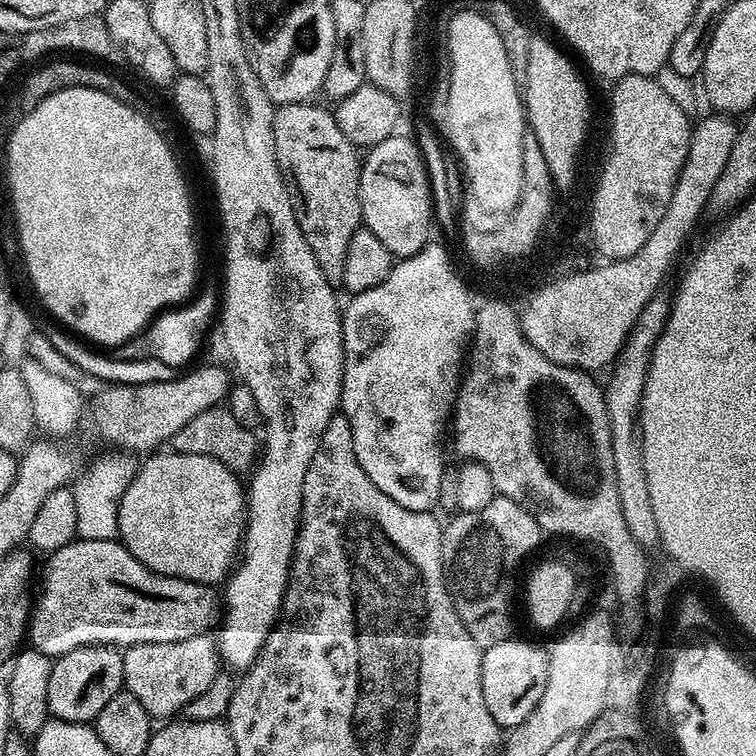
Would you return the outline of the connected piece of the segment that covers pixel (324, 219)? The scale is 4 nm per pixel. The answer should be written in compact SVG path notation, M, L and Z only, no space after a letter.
M316 102L302 104L281 104L274 111L274 154L288 187L288 197L296 212L296 221L306 238L306 246L314 254L314 262L318 262L318 270L322 270L322 278L333 286L343 285L346 270L346 250L350 246L350 238L362 227L360 215L360 170L361 157L356 157L358 148L349 142L345 134L338 128L333 113L319 108Z

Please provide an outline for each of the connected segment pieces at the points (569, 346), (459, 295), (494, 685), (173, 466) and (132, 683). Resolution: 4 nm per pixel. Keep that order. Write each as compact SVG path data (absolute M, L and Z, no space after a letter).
M728 114L711 115L705 120L695 121L686 162L670 194L666 214L662 214L658 226L654 226L650 238L646 238L647 248L635 259L630 257L629 263L622 261L598 272L586 268L585 276L564 280L555 287L540 291L532 299L520 329L535 348L550 358L550 362L596 374L599 368L607 369L619 356L620 347L635 326L638 314L642 314L645 305L661 291L660 282L671 268L672 259L695 228L704 207L709 207L714 182L718 182L722 174L726 158L730 158L737 121L732 121L735 119Z
M429 242L420 253L412 257L397 259L393 263L390 274L378 286L374 286L365 292L357 292L351 297L352 300L342 312L344 326L344 381L340 391L340 408L342 415L350 422L350 430L354 438L354 454L366 470L370 482L382 490L398 506L406 506L406 510L426 512L435 509L436 499L440 496L440 483L444 480L444 448L440 445L440 439L446 436L446 425L454 411L456 394L462 379L462 369L466 364L466 349L470 344L470 337L474 332L474 300L468 297L468 288L460 281L458 273L452 269L452 260L448 252L440 244Z
M516 639L503 640L482 652L482 698L486 698L486 710L490 710L490 718L501 730L511 730L526 722L546 690L548 652Z
M160 450L145 460L120 499L120 543L139 564L158 574L219 585L242 552L246 488L241 477L202 454Z
M208 634L191 636L182 642L130 644L122 655L124 688L146 706L148 715L153 718L172 718L183 713L187 704L210 686L218 671L218 649L215 639Z

